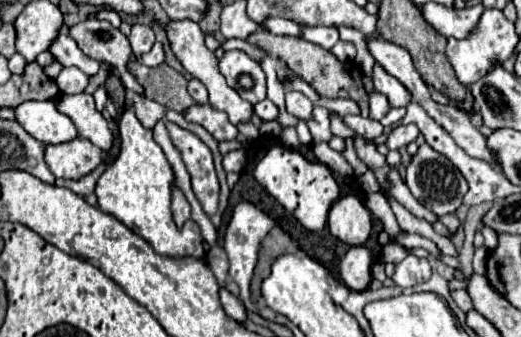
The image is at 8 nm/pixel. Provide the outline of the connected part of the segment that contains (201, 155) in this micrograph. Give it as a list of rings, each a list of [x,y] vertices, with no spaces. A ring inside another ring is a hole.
[[[165,122],[171,142],[181,152],[181,158],[191,174],[191,186],[197,196],[197,200],[203,206],[203,212],[207,216],[213,216],[217,212],[219,204],[219,182],[213,166],[211,150],[189,130],[179,128],[173,122]]]

